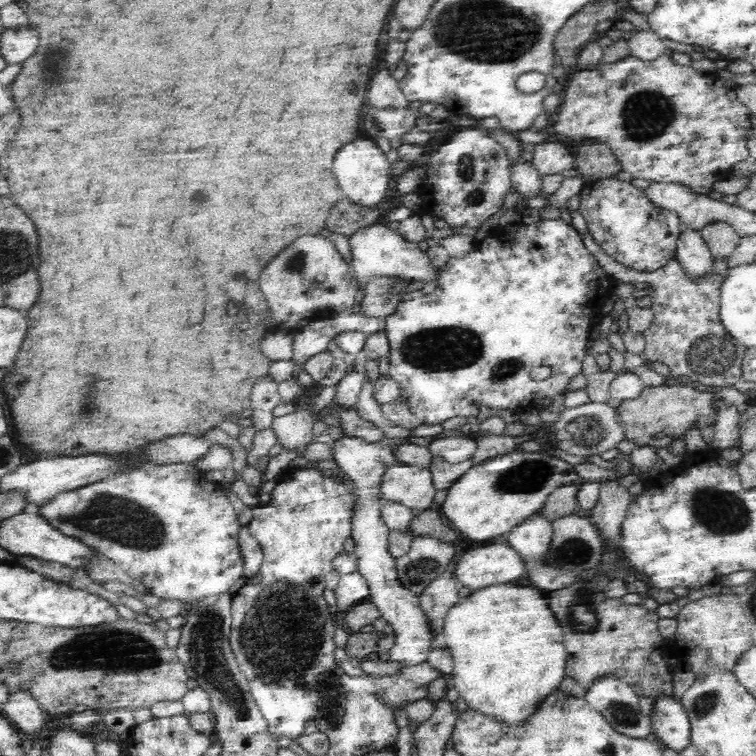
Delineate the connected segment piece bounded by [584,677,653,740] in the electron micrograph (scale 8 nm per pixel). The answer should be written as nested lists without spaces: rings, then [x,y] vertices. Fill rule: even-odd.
[[[602,677],[585,692],[587,703],[602,715],[617,733],[633,739],[646,739],[653,732],[651,718],[640,710],[640,695],[625,682],[616,677]]]

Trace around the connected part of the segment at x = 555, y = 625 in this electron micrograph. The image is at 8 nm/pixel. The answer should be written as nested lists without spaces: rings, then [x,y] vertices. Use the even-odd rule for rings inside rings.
[[[499,584],[471,592],[447,612],[443,634],[454,661],[452,686],[472,712],[482,713],[512,728],[527,725],[535,712],[567,677],[567,650],[560,623],[548,608],[548,600],[534,588]]]

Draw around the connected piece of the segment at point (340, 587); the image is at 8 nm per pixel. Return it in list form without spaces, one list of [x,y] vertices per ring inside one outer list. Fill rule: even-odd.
[[[360,571],[341,574],[335,588],[336,609],[348,611],[351,606],[362,603],[369,598],[369,586]]]

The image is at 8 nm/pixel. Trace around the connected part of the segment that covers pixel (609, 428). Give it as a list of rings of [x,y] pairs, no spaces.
[[[589,402],[583,406],[562,410],[560,420],[554,424],[559,449],[574,456],[593,457],[617,448],[621,440],[626,438],[626,425],[620,419],[618,408],[606,403]]]

